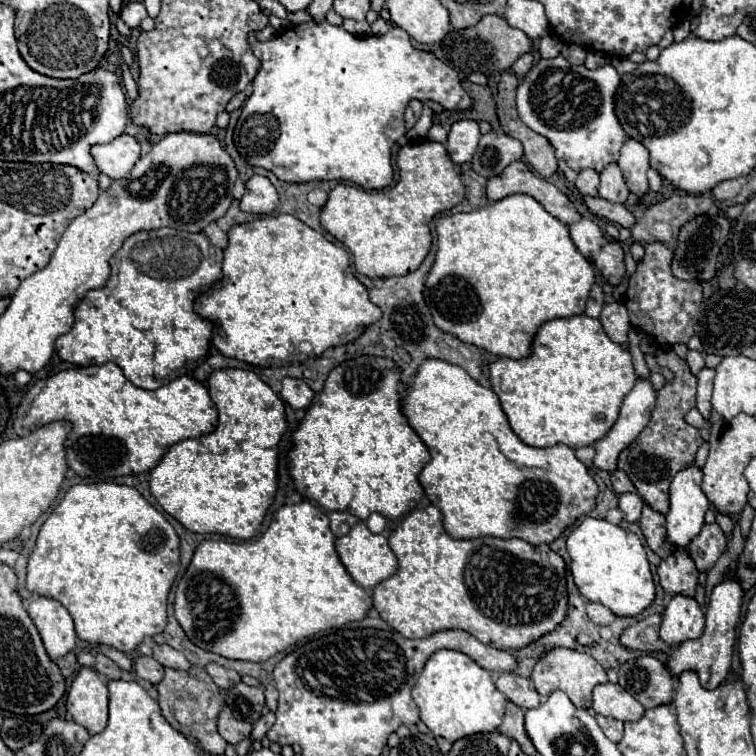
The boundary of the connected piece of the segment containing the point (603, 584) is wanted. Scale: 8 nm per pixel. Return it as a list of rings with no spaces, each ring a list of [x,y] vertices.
[[[584,518],[566,540],[566,550],[572,560],[572,576],[580,594],[590,602],[610,608],[616,616],[636,616],[654,600],[654,582],[650,564],[640,538],[600,518]]]

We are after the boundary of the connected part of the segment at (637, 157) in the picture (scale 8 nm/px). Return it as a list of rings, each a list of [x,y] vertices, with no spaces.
[[[626,140],[626,144],[620,150],[620,160],[618,166],[624,174],[628,190],[642,198],[648,192],[648,180],[646,180],[646,170],[650,168],[648,164],[648,150],[636,142],[636,140]]]

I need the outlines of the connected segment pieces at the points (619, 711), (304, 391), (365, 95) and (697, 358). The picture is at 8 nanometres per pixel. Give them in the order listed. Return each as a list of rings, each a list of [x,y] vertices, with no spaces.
[[[600,684],[594,688],[594,698],[592,698],[592,710],[596,714],[616,718],[616,720],[640,720],[644,716],[644,706],[632,698],[622,686],[618,684]]]
[[[284,378],[282,380],[282,390],[280,390],[280,398],[290,404],[294,410],[302,410],[308,408],[308,404],[314,398],[314,392],[308,388],[308,384],[304,380],[298,378]]]
[[[310,20],[290,26],[268,42],[252,40],[252,50],[262,66],[234,128],[234,144],[248,164],[262,166],[284,182],[348,180],[364,190],[383,190],[394,178],[390,148],[406,132],[404,110],[410,100],[436,100],[446,110],[466,110],[472,104],[458,74],[432,52],[414,48],[398,26],[384,36],[358,38],[342,26]]]
[[[688,352],[688,356],[686,356],[686,364],[690,366],[692,374],[698,374],[698,372],[704,368],[704,358],[702,358],[700,352]]]

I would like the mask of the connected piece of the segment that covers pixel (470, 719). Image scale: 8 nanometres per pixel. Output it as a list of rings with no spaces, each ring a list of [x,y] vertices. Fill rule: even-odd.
[[[436,650],[428,658],[414,684],[412,700],[420,710],[420,720],[434,732],[434,736],[442,736],[448,742],[478,732],[494,732],[504,718],[504,706],[508,702],[494,686],[490,672],[478,666],[470,656],[456,650]]]

